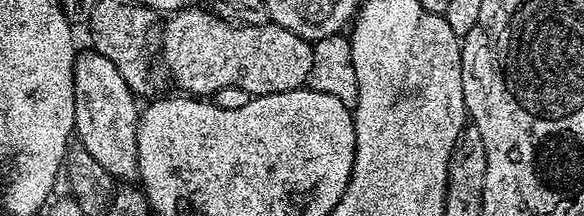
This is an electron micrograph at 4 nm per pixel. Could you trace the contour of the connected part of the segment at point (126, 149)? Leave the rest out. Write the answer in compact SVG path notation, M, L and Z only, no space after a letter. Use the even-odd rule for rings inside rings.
M94 50L77 51L74 62L74 136L79 147L85 148L102 165L109 177L117 176L120 182L137 179L136 122L137 97L132 88L118 74L118 66Z

